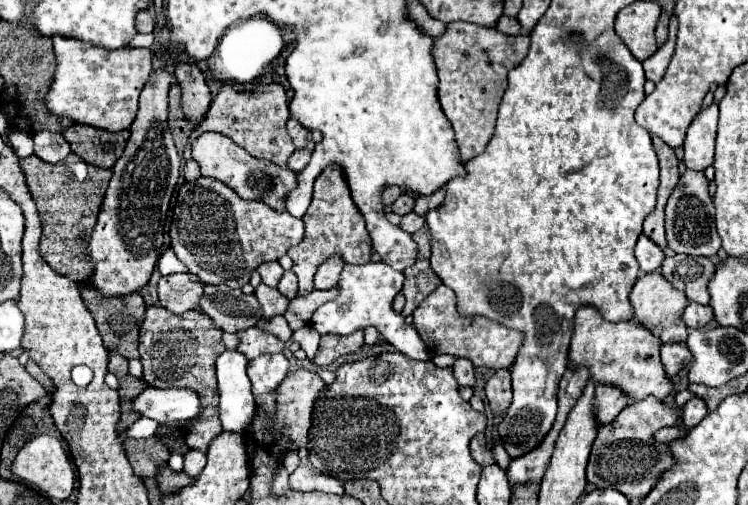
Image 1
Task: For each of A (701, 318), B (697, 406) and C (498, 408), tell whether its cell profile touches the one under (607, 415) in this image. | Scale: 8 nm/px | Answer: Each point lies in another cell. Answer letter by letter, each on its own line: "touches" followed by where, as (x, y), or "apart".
A: apart
B: apart
C: apart

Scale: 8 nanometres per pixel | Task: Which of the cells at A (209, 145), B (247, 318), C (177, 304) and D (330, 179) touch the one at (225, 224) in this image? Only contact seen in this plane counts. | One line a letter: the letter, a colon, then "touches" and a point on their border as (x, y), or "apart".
A: touches (240, 196)
B: touches (223, 285)
C: touches (195, 277)
D: touches (302, 238)

